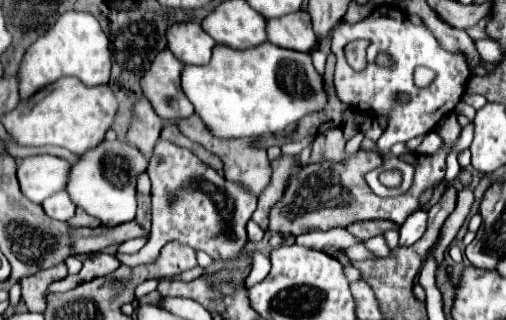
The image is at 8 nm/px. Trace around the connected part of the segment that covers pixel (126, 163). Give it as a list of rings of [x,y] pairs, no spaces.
[[[102,141],[72,167],[66,191],[78,207],[98,217],[102,225],[120,225],[136,217],[136,177],[146,167],[148,159],[130,143]]]

